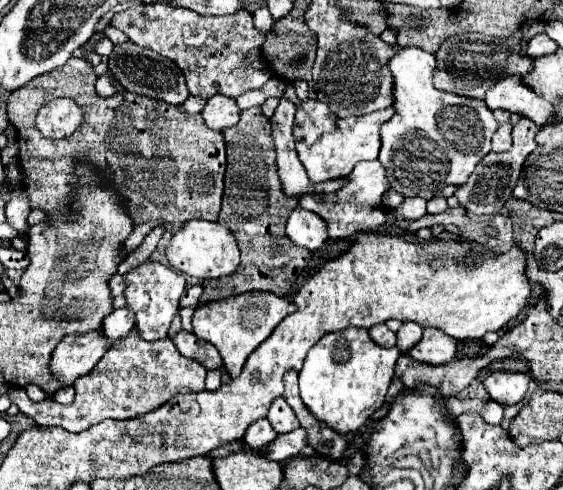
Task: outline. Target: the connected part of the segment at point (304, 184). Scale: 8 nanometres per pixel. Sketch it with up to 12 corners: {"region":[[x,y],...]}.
{"region":[[281,98],[271,116],[277,172],[289,198],[331,193],[346,178],[313,184],[293,144],[295,104]]}

